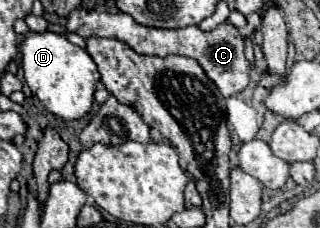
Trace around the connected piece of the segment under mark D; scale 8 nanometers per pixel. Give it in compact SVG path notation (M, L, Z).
M30 32L24 38L20 52L24 80L50 114L64 120L76 120L92 108L94 86L100 80L100 72L84 48L70 44L62 34L56 32Z

